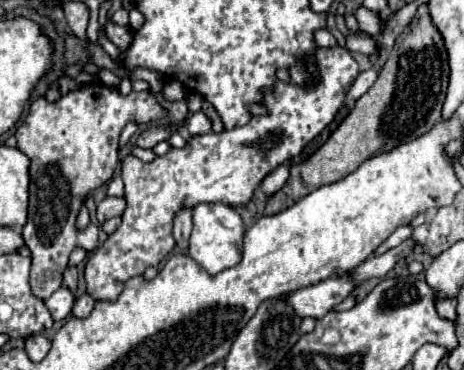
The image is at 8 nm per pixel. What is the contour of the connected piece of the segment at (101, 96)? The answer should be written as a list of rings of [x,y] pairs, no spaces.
[[[90,83],[78,91],[64,95],[56,103],[48,103],[44,97],[38,97],[30,105],[30,115],[24,119],[22,127],[18,127],[16,139],[18,139],[18,149],[26,153],[30,159],[30,211],[28,211],[28,221],[22,229],[22,237],[32,253],[30,289],[38,299],[46,301],[56,289],[60,289],[62,273],[66,271],[68,257],[76,245],[84,247],[86,251],[93,251],[99,246],[98,225],[92,223],[86,227],[86,231],[78,231],[74,221],[88,193],[104,185],[112,177],[118,163],[118,141],[124,125],[130,119],[138,123],[148,123],[160,119],[162,115],[164,111],[150,91],[132,91],[128,97],[124,97],[120,95],[118,89],[106,87],[102,83]]]

